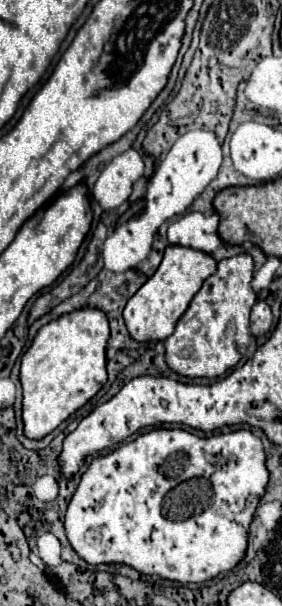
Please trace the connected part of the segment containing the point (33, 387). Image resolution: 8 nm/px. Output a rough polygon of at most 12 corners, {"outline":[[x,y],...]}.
{"outline":[[82,308],[22,354],[24,436],[40,440],[108,380],[108,318]]}

